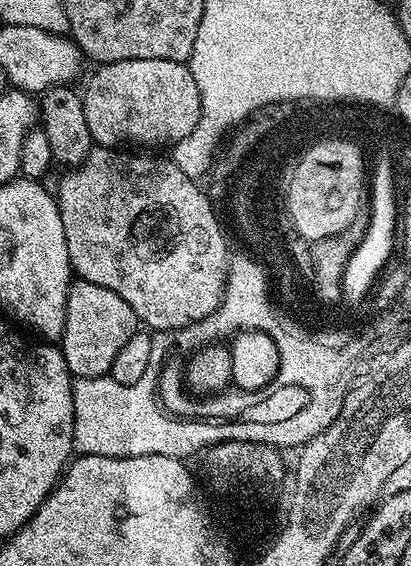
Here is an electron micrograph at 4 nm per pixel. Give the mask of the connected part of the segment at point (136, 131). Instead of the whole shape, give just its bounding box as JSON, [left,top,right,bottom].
[82,59,201,147]

